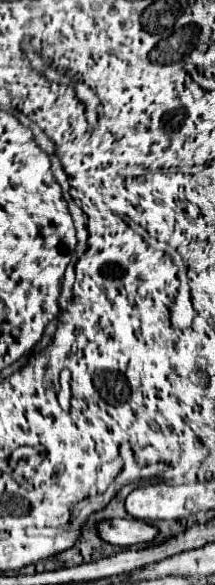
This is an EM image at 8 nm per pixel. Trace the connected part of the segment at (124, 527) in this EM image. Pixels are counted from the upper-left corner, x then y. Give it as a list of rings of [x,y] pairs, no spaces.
[[[126,518],[126,520],[100,520],[96,524],[100,530],[100,538],[104,542],[110,542],[112,546],[120,548],[130,548],[136,544],[148,544],[154,540],[158,530],[142,520]]]

